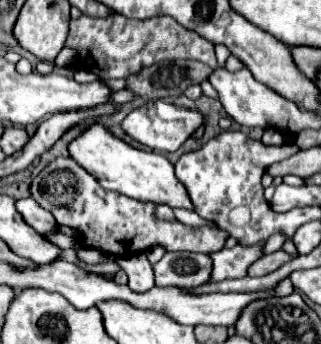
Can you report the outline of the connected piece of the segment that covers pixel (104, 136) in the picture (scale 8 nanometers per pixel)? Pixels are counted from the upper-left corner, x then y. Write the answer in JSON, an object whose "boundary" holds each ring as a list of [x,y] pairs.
{"boundary":[[[94,122],[84,134],[72,140],[68,144],[68,152],[82,168],[86,168],[86,172],[96,176],[100,186],[104,186],[106,190],[120,192],[144,202],[152,200],[154,204],[168,204],[170,208],[180,206],[180,208],[192,210],[188,192],[184,184],[174,176],[174,166],[168,162],[168,158],[164,158],[162,154],[138,150],[126,144],[124,140],[116,138],[110,130],[106,130],[106,126],[100,122]]]}

